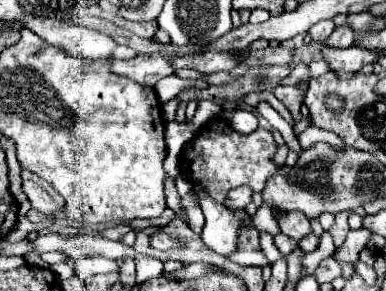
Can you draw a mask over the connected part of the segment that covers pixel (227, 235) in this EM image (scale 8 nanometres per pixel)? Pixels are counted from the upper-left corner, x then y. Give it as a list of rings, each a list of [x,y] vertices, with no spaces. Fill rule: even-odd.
[[[196,184],[194,190],[200,194],[200,208],[202,208],[204,218],[206,218],[204,230],[200,234],[202,242],[210,250],[214,250],[216,254],[230,256],[236,250],[236,238],[238,238],[240,220],[230,210],[216,204],[208,196],[204,184]]]

